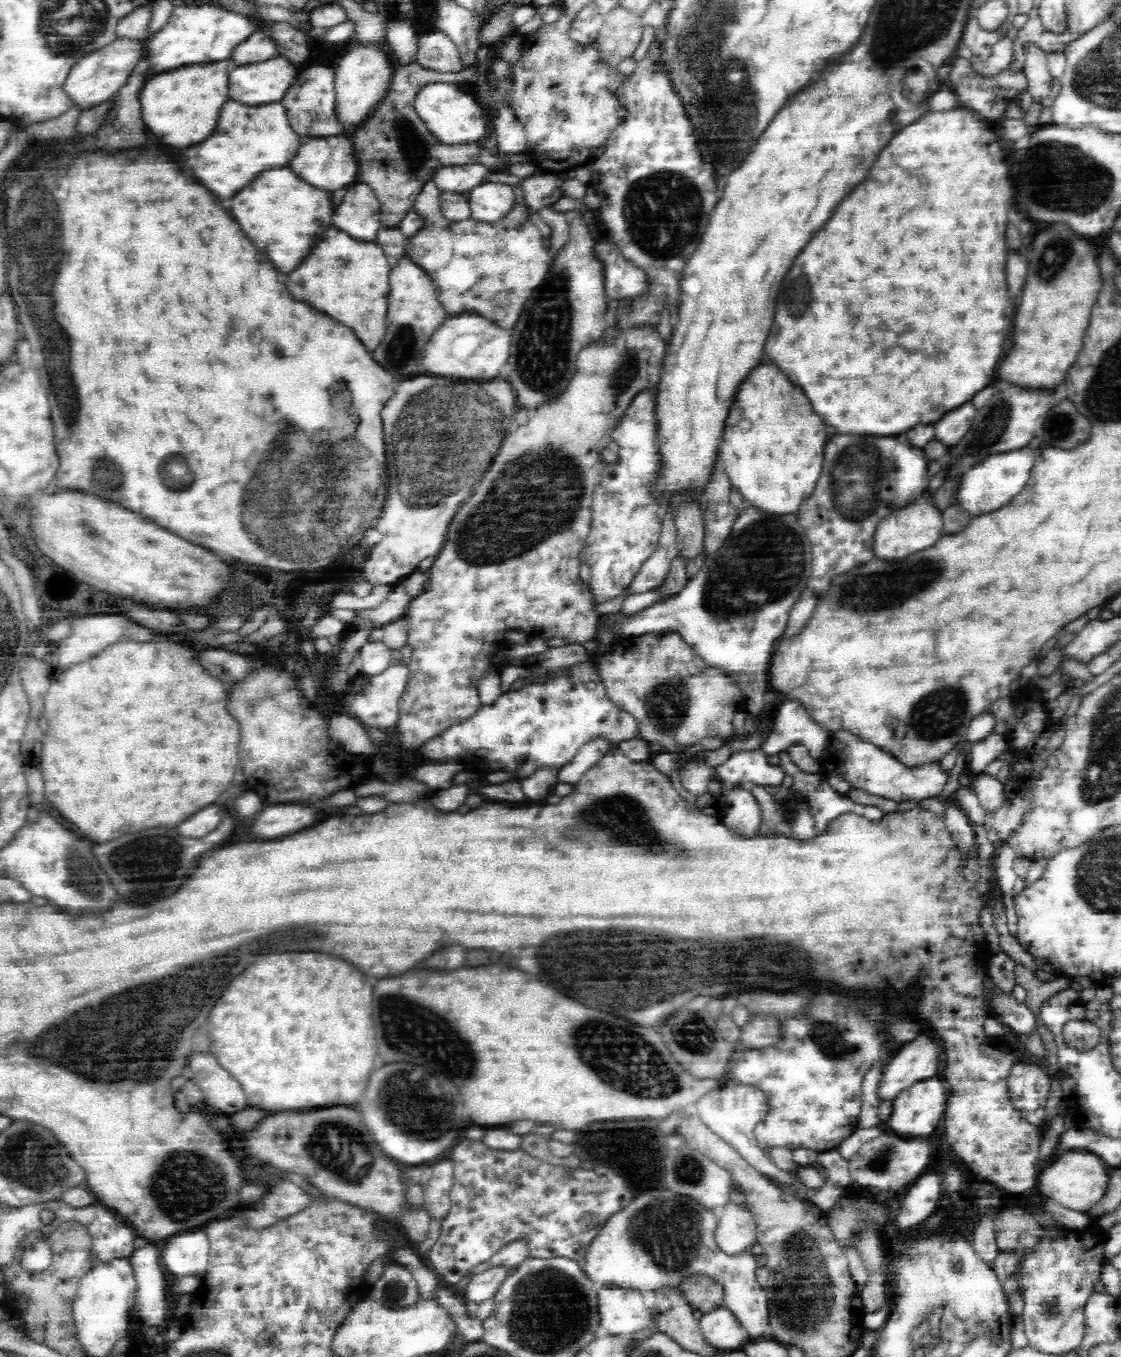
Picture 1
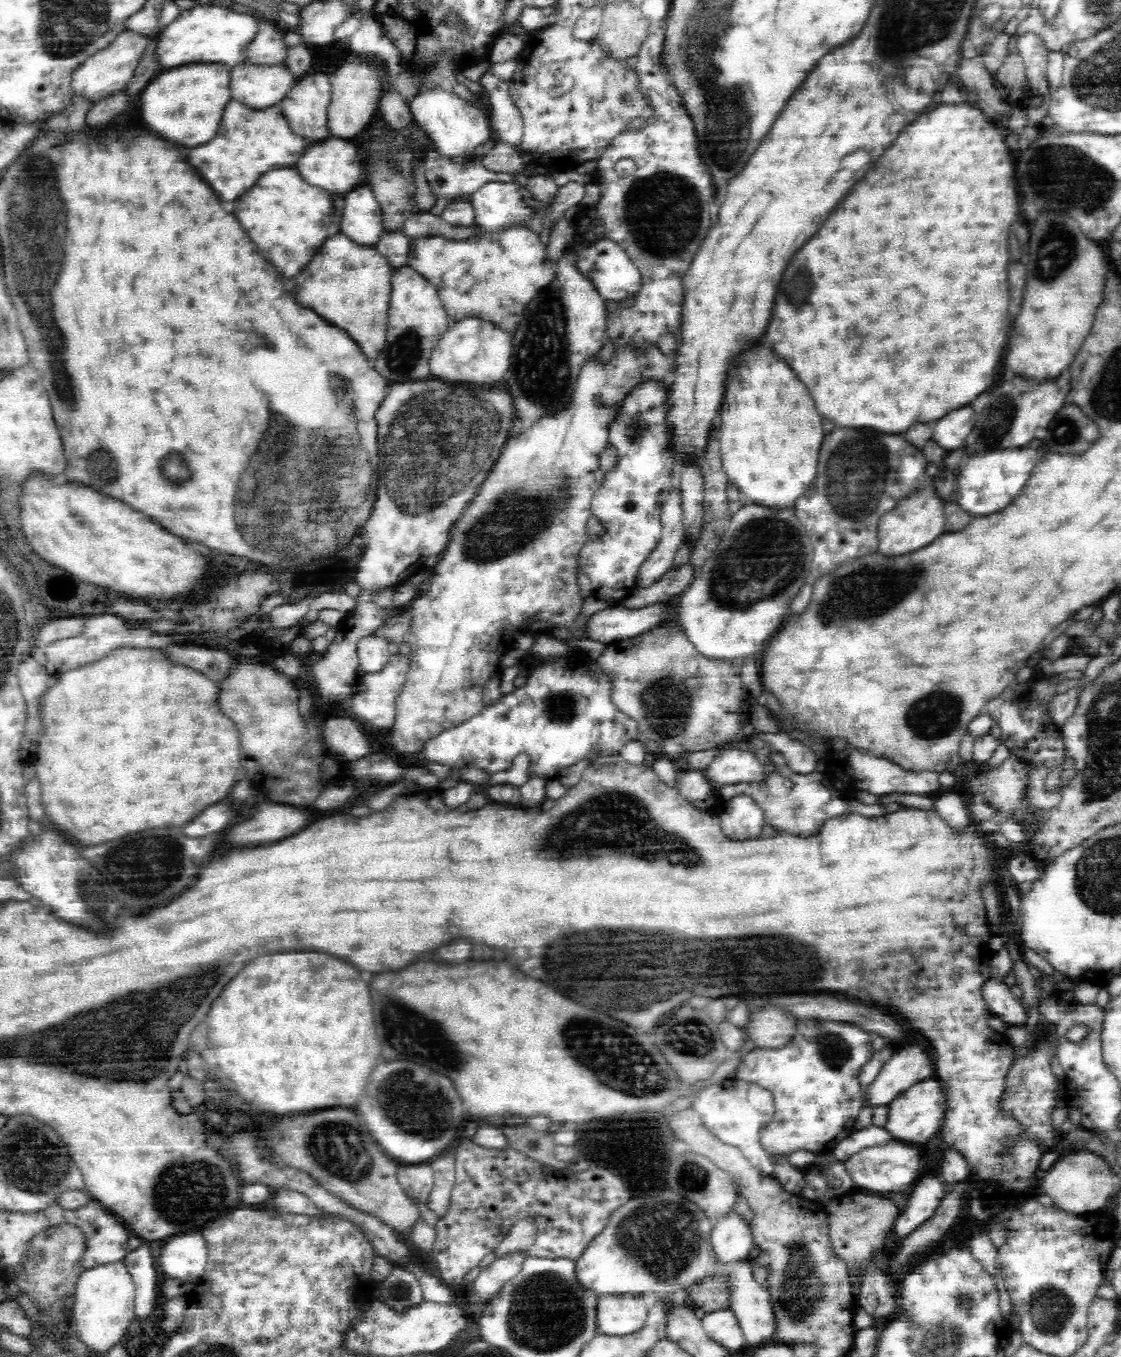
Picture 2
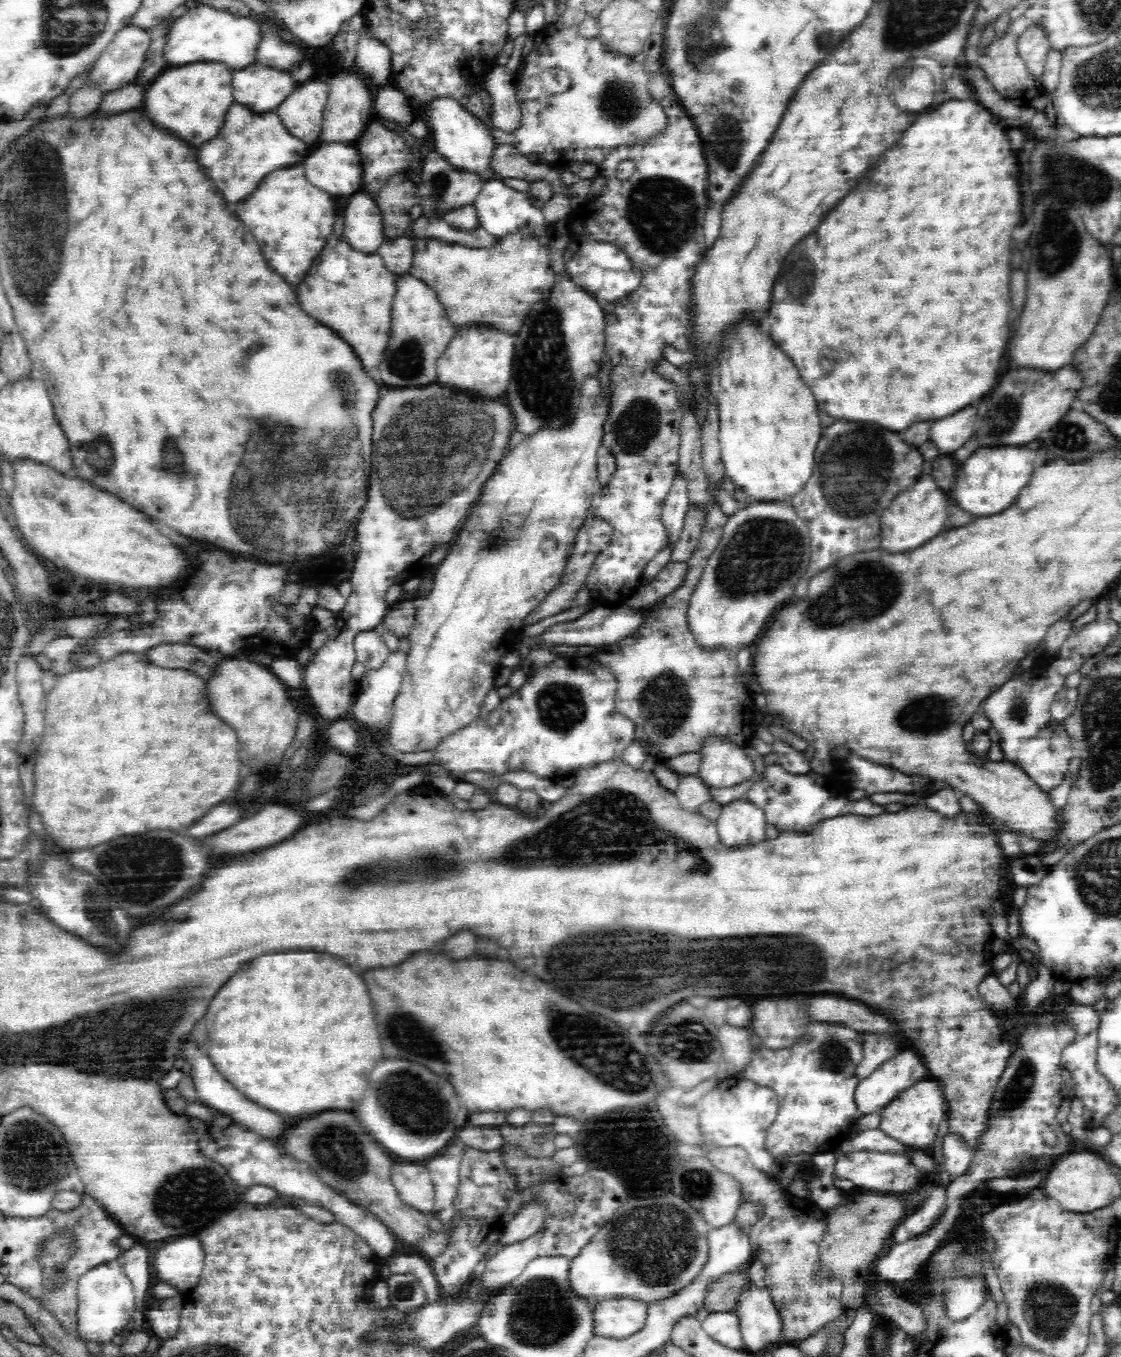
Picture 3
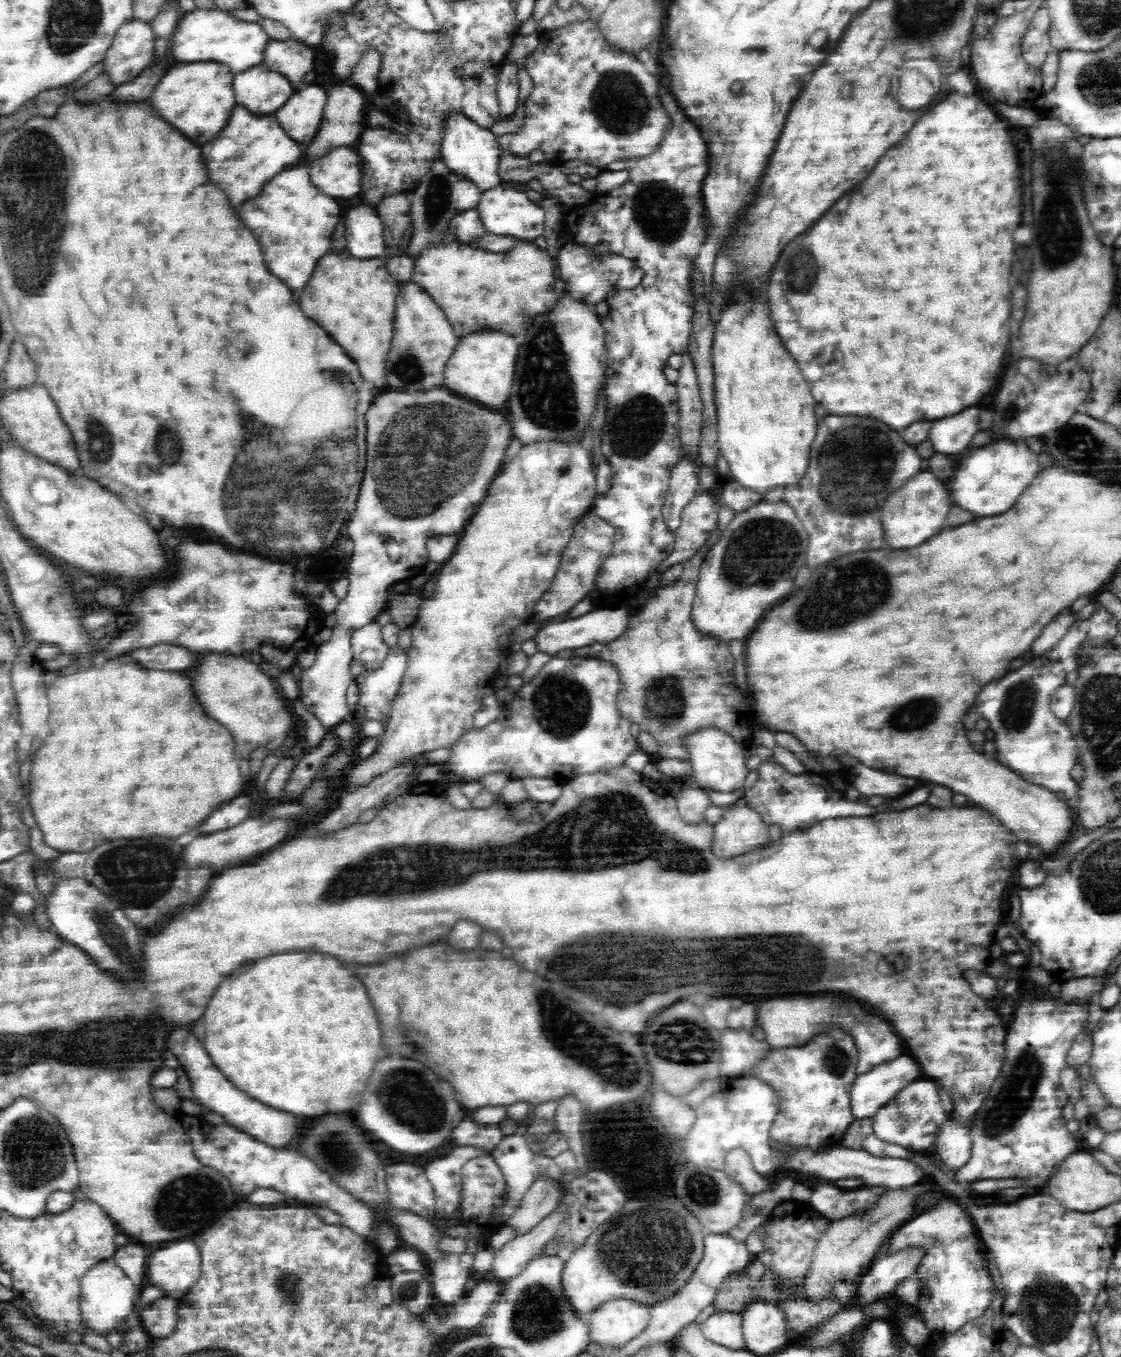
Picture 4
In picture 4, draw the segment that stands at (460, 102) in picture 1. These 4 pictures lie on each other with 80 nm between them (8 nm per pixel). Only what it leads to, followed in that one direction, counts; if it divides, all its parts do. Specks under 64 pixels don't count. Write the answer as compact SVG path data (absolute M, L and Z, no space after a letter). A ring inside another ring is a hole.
M451 113L444 121L441 151L444 164L453 173L477 184L480 194L502 184L499 175L501 146L497 141L497 136L488 129L481 129L465 116Z

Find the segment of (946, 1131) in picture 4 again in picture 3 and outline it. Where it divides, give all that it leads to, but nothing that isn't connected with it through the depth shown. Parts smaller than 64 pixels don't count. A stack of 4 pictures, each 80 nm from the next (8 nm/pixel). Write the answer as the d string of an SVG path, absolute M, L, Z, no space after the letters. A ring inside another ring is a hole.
M948 1130L942 1141L942 1152L944 1166L952 1179L962 1176L964 1172L968 1171L973 1154L965 1140L951 1134Z

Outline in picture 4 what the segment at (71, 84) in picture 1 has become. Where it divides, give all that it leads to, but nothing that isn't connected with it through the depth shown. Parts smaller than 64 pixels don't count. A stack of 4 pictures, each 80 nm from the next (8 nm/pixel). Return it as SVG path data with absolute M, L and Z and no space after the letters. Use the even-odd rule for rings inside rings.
M133 18L114 35L113 43L102 60L104 74L115 86L130 82L153 62L154 46L151 23Z

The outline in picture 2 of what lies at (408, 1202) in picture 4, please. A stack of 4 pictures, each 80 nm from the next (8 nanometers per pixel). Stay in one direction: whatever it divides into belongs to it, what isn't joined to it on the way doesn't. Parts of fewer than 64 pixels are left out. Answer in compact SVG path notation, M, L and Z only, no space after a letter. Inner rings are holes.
M398 1166L398 1183L414 1204L428 1204L433 1189L434 1173L430 1166Z

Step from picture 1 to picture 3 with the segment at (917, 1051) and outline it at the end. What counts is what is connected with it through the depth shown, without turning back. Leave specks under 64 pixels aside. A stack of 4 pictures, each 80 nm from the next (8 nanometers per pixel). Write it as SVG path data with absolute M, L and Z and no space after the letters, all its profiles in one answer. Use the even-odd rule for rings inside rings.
M899 1052L880 1064L870 1076L859 1079L854 1090L857 1116L880 1111L897 1093L928 1076L928 1069L917 1052Z

